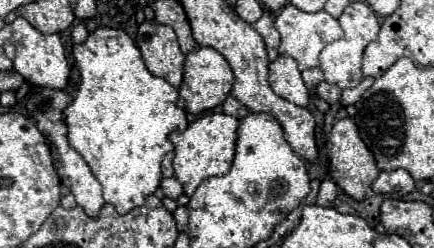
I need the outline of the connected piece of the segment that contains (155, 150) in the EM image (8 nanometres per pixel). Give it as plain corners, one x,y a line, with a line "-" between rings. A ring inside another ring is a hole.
98,27
84,43
74,45
72,55
80,69
80,87
74,101
64,109
68,123
68,143
84,157
100,181
104,189
104,201
112,203
118,213
128,213
134,207
140,207
144,199
158,189
162,179
160,163
164,155
172,151
168,135
172,131
186,129
186,111
176,103
178,89
146,69
140,49
124,29

